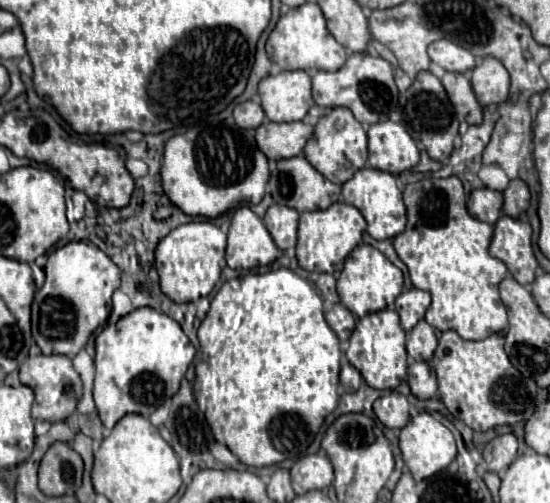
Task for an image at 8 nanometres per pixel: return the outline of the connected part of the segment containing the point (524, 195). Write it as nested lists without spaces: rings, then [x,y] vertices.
[[[520,178],[510,180],[508,188],[504,190],[504,206],[502,206],[504,214],[518,218],[522,212],[526,212],[528,204],[530,204],[530,190],[526,182]]]

